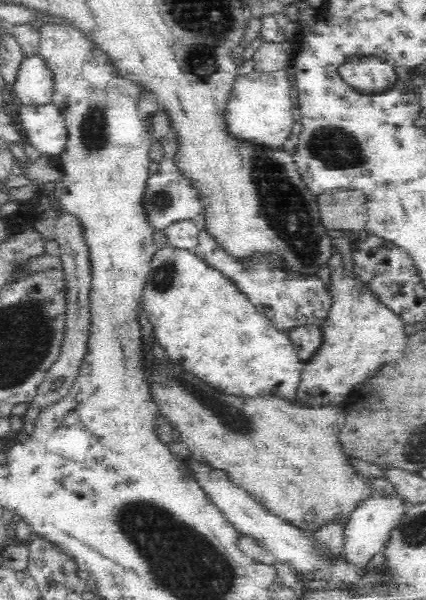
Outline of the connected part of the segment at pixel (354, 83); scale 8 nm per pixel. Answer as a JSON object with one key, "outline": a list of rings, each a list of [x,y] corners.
{"outline":[[[375,55],[352,57],[340,67],[345,82],[363,94],[381,94],[397,84],[395,68]]]}

